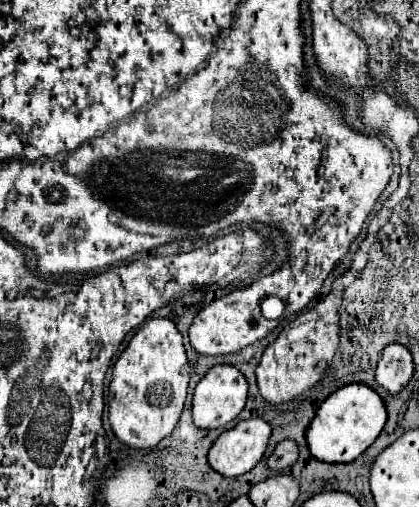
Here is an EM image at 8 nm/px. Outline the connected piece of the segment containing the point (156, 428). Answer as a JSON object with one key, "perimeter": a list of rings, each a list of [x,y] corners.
{"perimeter":[[[147,319],[113,367],[109,421],[117,439],[133,449],[149,449],[167,437],[179,421],[189,377],[191,367],[175,323],[169,319]]]}

